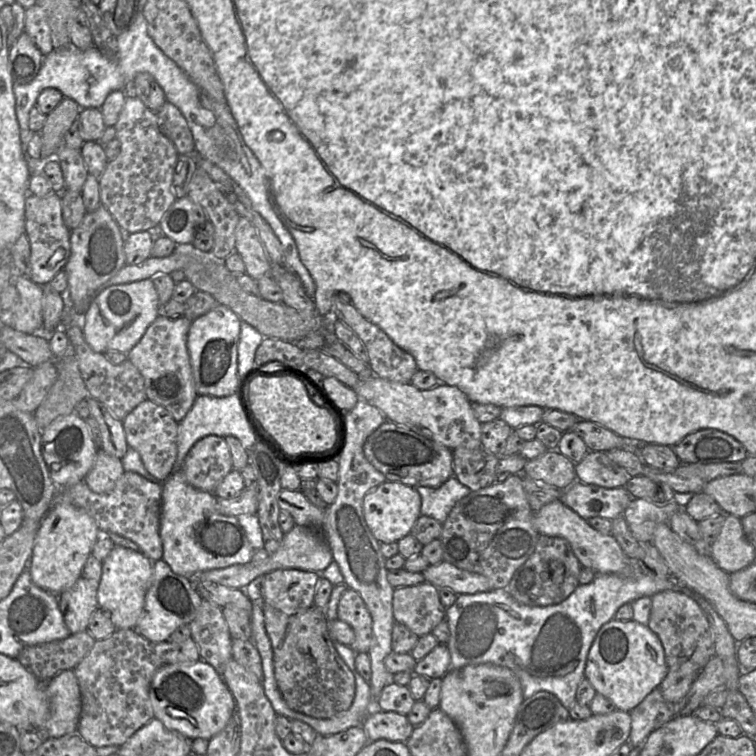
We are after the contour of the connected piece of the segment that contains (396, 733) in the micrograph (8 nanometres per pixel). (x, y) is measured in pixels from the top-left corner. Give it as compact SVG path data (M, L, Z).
M377 708L368 713L362 727L369 741L388 740L402 743L409 739L414 729L406 715Z

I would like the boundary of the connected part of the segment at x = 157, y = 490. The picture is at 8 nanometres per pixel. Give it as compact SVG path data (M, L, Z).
M124 471L115 486L108 492L95 493L86 482L80 481L63 491L64 498L85 510L96 522L102 533L111 532L138 545L140 552L152 562L162 559L163 548L159 535L162 487L137 473Z

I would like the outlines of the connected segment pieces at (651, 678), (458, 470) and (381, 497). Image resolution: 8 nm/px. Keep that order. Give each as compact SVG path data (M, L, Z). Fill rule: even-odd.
M613 619L597 632L587 655L584 676L596 693L611 700L617 710L630 712L660 686L668 670L661 641L647 625Z
M482 446L475 449L458 447L452 450L452 454L454 477L471 491L495 483L496 467L500 457Z
M385 481L366 493L363 499L363 515L373 536L380 543L398 542L410 534L421 515L421 496L414 487L400 482Z

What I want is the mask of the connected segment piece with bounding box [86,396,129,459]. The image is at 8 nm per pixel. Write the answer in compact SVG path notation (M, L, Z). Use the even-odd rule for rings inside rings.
M89 396L86 401L89 405L90 417L96 420L100 429L102 450L122 459L129 448L122 421L115 418L109 409L95 398Z

